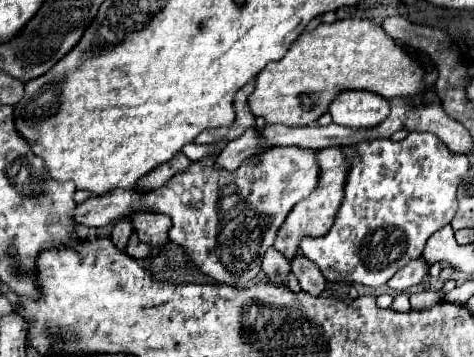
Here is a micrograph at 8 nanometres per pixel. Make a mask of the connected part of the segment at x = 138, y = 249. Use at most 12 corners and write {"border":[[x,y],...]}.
{"border":[[133,232],[127,250],[129,256],[143,260],[151,254],[151,246],[141,244]]}

